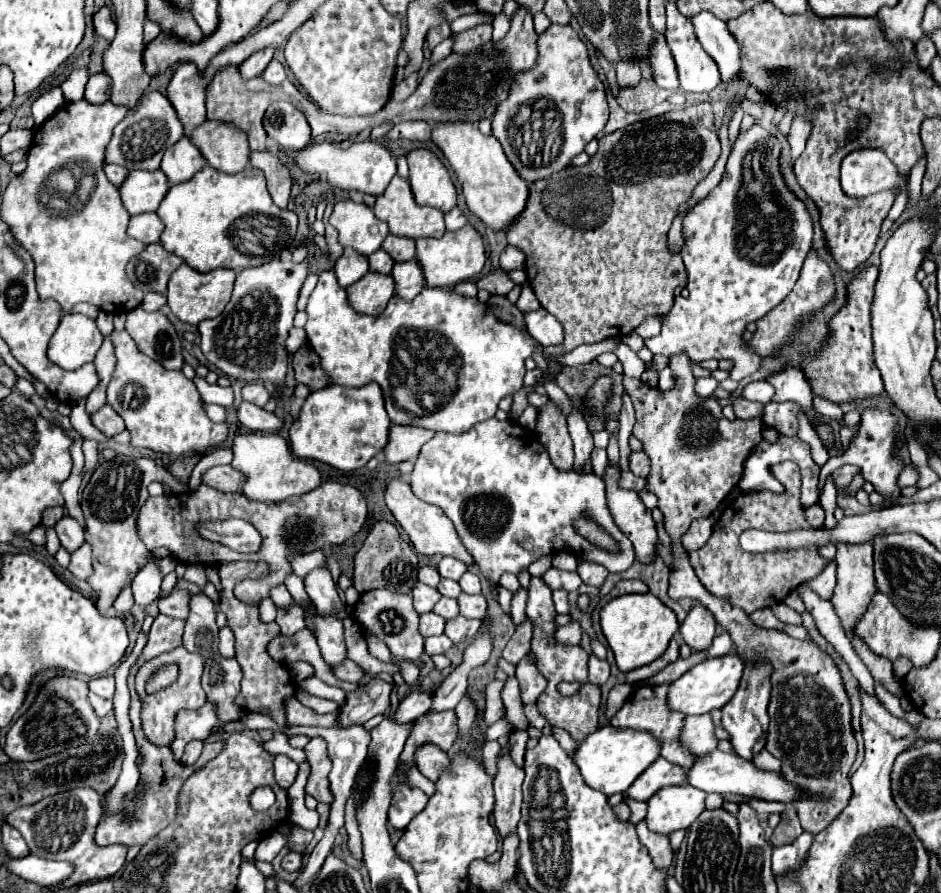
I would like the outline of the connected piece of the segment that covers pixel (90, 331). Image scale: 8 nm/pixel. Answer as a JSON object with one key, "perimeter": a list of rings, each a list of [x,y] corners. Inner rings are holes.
{"perimeter":[[[64,314],[48,346],[48,358],[64,370],[76,370],[94,360],[104,336],[96,322],[82,314]]]}

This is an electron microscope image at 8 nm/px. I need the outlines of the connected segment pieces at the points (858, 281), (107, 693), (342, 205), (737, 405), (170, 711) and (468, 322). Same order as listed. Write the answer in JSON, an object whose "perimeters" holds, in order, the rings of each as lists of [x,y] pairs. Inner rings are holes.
{"perimeters":[[[[864,270],[848,286],[846,306],[832,318],[830,340],[818,358],[808,358],[804,368],[812,380],[812,390],[830,402],[850,402],[854,398],[868,398],[882,392],[880,372],[874,368],[872,358],[872,326],[870,306],[874,298],[878,270]],[[842,328],[842,330],[840,330]]],[[[100,676],[100,678],[90,678],[88,680],[90,692],[102,696],[102,698],[112,698],[114,696],[114,676]]],[[[340,200],[334,204],[330,224],[338,230],[338,242],[346,248],[354,248],[364,256],[380,250],[388,236],[388,224],[380,222],[366,204],[352,200]]],[[[736,398],[736,400],[732,400],[732,404],[734,404],[736,418],[740,418],[740,420],[762,418],[764,404],[760,404],[760,402],[750,402],[750,400],[744,400],[744,398]]],[[[178,646],[172,652],[166,652],[162,656],[154,658],[154,660],[148,660],[138,670],[138,674],[136,674],[136,690],[138,690],[138,694],[144,700],[144,708],[142,708],[142,728],[144,728],[144,734],[148,736],[150,742],[154,742],[158,746],[172,744],[172,738],[176,736],[176,730],[174,730],[174,718],[176,718],[176,714],[180,710],[198,710],[200,706],[204,706],[206,694],[204,694],[204,690],[200,686],[202,670],[204,670],[204,658],[200,654],[188,652],[184,646]],[[166,664],[176,664],[178,666],[178,678],[170,686],[166,686],[166,688],[162,688],[162,690],[158,690],[158,692],[154,692],[154,694],[148,696],[144,692],[144,688],[146,688],[148,678],[152,676],[152,670],[158,670],[158,668],[162,668]]],[[[334,270],[320,274],[318,284],[310,294],[306,312],[308,322],[304,328],[308,342],[322,358],[322,368],[334,384],[364,386],[368,382],[376,382],[382,388],[386,410],[394,424],[422,426],[450,434],[462,434],[474,424],[492,418],[498,410],[498,402],[522,388],[522,378],[526,374],[524,360],[532,358],[538,346],[526,330],[500,322],[478,298],[462,296],[454,288],[436,290],[426,286],[410,302],[400,296],[392,296],[380,316],[358,314],[348,304],[346,288],[338,284]],[[400,330],[416,330],[422,338],[424,350],[430,352],[430,364],[442,362],[454,366],[452,376],[456,380],[456,392],[446,404],[424,416],[410,416],[406,410],[398,408],[392,398],[390,360],[394,358],[394,342]],[[438,336],[442,338],[442,348],[438,348]]]]}

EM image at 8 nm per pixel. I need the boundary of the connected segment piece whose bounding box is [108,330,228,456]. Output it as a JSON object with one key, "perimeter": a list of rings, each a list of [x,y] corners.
{"perimeter":[[[114,330],[112,342],[116,348],[116,370],[112,374],[112,380],[108,384],[108,404],[120,414],[120,418],[126,424],[126,430],[130,432],[130,446],[136,448],[150,448],[154,452],[162,454],[176,454],[176,456],[188,456],[190,452],[206,452],[210,448],[220,446],[228,438],[228,424],[216,424],[206,416],[204,404],[200,400],[200,394],[192,380],[188,380],[180,370],[166,370],[160,366],[160,362],[144,356],[130,334],[126,330]]]}

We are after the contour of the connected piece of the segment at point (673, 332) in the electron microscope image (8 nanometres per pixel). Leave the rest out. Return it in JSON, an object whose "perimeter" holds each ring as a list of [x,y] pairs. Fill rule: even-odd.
{"perimeter":[[[754,124],[746,132],[736,136],[732,152],[726,162],[726,172],[720,184],[700,200],[682,220],[682,236],[684,246],[680,250],[688,284],[690,296],[686,300],[674,300],[672,310],[664,318],[662,332],[656,338],[644,340],[644,346],[652,354],[672,356],[678,352],[686,352],[692,362],[702,362],[708,358],[716,360],[732,360],[734,367],[729,373],[732,380],[740,381],[752,376],[760,364],[762,356],[756,354],[744,342],[744,330],[750,322],[766,316],[772,308],[776,308],[794,288],[806,254],[812,248],[812,216],[802,200],[786,186],[782,172],[780,172],[780,140],[764,130],[762,126]]]}

